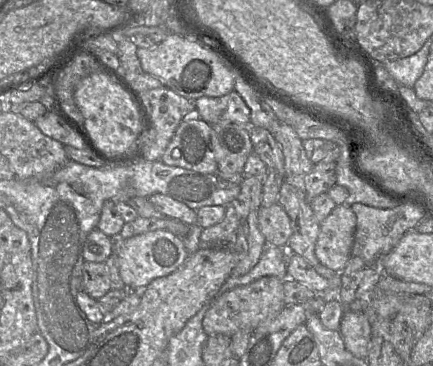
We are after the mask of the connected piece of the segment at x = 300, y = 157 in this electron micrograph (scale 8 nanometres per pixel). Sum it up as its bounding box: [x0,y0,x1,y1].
[273,122,313,191]

